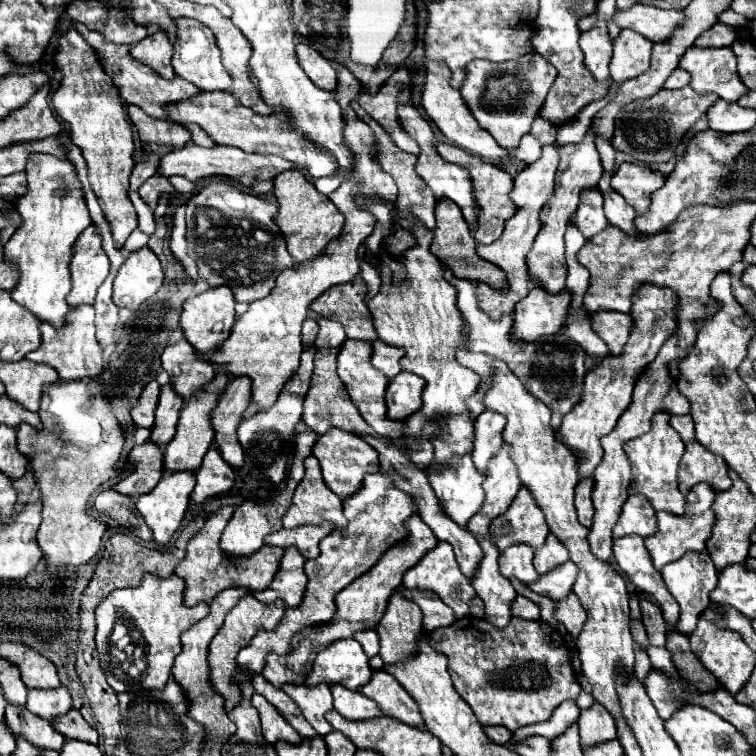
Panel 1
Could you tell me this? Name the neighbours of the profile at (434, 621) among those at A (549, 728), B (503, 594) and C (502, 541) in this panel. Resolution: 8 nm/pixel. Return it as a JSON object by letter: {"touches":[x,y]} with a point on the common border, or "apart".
{"A":"apart","B":"apart","C":"apart"}

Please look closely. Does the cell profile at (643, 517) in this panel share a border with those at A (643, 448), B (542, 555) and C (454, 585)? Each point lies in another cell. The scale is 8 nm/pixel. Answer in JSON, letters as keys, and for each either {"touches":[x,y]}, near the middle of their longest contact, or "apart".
{"A":{"touches":[646,498]},"B":"apart","C":"apart"}

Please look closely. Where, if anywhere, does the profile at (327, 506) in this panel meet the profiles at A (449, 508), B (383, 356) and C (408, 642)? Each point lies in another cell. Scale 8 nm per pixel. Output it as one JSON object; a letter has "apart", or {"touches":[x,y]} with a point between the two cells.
{"A":"apart","B":"apart","C":"apart"}

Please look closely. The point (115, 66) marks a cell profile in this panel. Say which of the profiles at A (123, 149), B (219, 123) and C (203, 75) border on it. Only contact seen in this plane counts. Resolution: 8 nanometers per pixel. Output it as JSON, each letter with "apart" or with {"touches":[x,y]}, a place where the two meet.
{"A":{"touches":[101,63]},"B":{"touches":[177,101]},"C":{"touches":[189,82]}}

